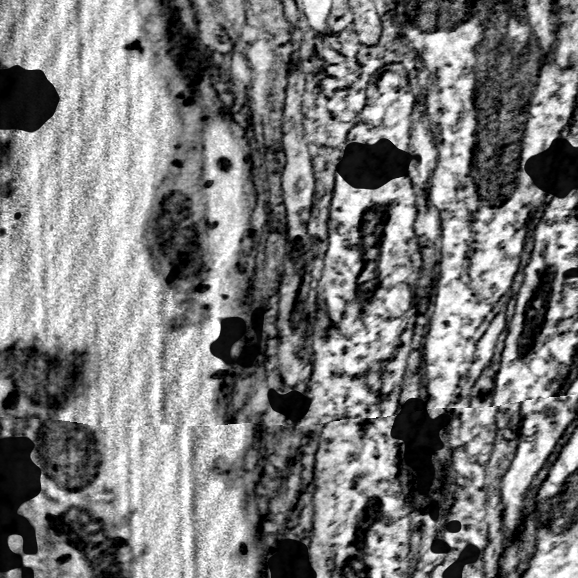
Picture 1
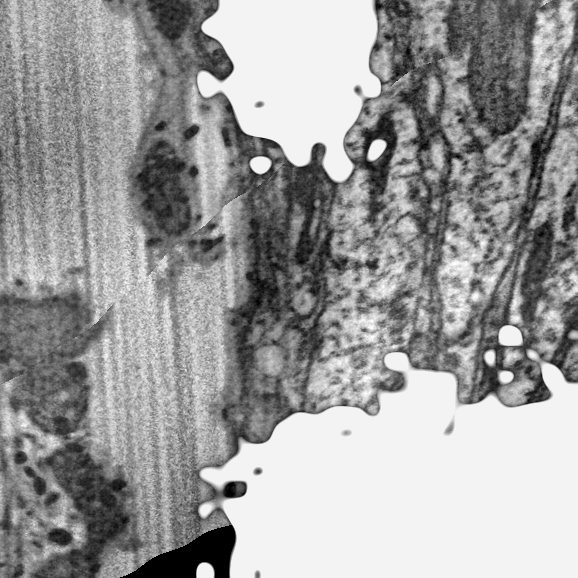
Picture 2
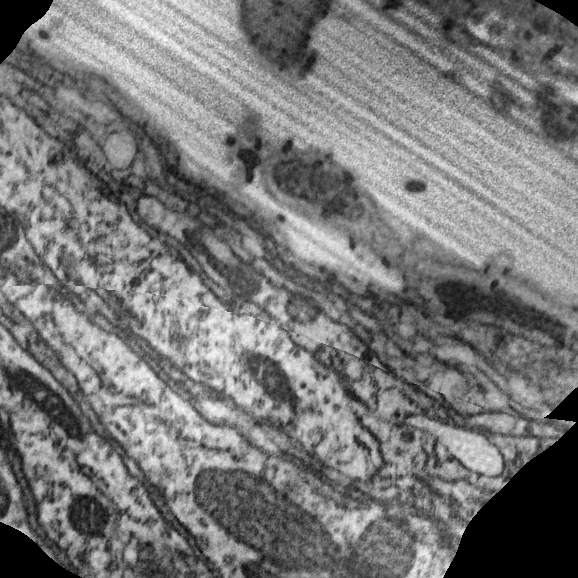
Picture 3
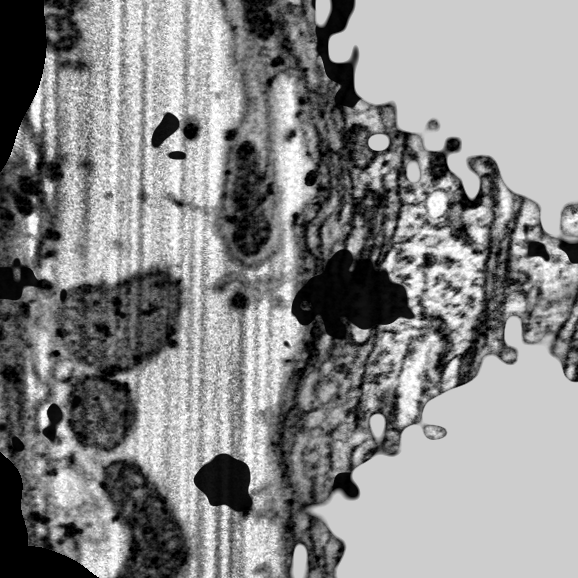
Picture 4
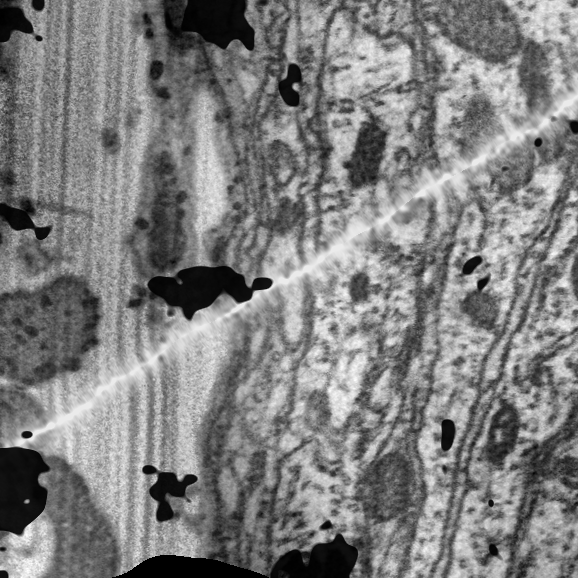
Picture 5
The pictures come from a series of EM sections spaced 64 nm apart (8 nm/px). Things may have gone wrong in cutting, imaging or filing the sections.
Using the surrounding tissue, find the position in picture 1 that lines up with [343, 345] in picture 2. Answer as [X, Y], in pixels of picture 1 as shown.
[332, 411]

